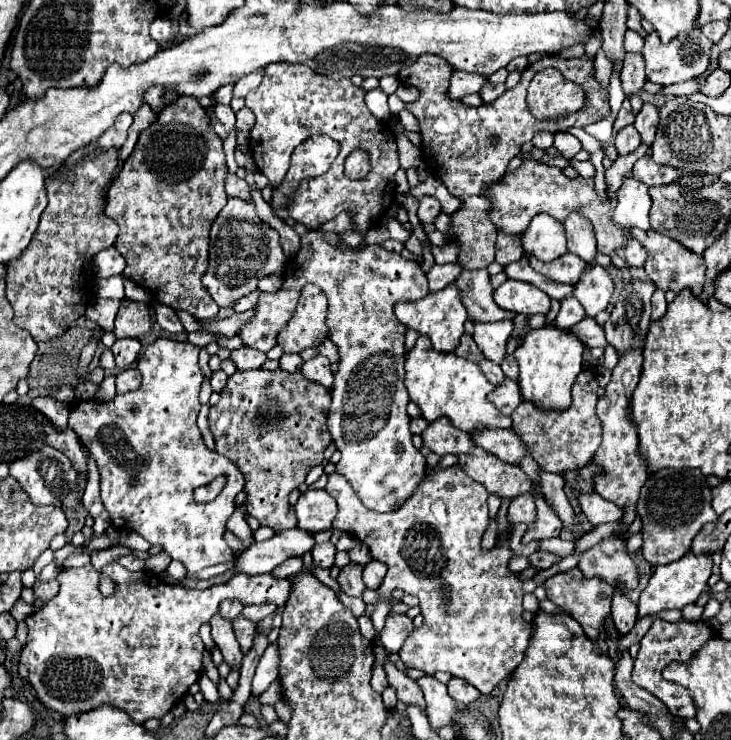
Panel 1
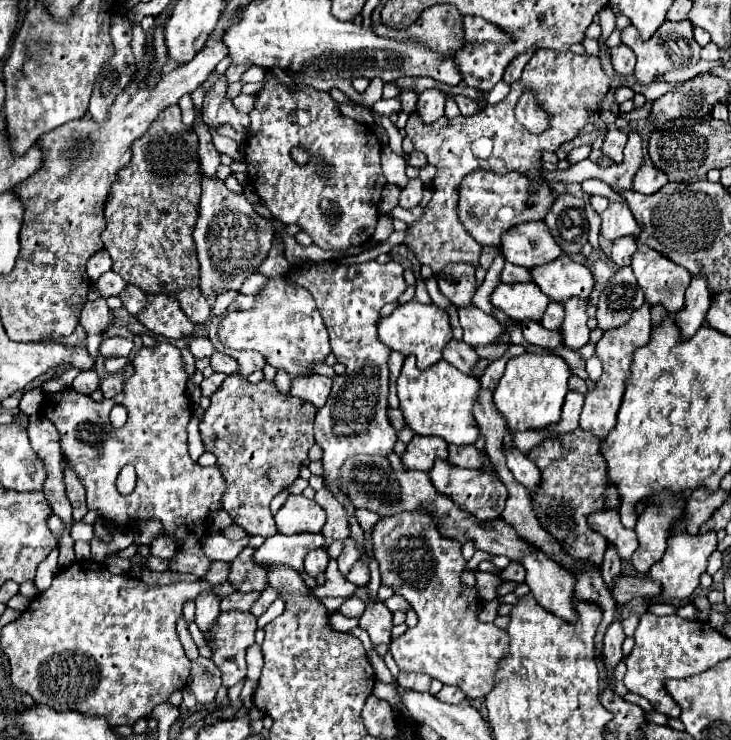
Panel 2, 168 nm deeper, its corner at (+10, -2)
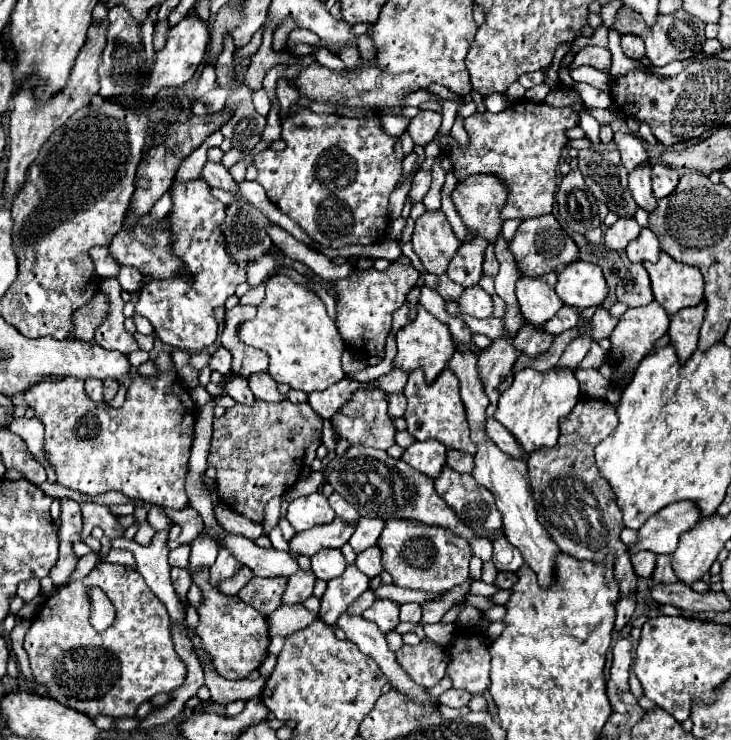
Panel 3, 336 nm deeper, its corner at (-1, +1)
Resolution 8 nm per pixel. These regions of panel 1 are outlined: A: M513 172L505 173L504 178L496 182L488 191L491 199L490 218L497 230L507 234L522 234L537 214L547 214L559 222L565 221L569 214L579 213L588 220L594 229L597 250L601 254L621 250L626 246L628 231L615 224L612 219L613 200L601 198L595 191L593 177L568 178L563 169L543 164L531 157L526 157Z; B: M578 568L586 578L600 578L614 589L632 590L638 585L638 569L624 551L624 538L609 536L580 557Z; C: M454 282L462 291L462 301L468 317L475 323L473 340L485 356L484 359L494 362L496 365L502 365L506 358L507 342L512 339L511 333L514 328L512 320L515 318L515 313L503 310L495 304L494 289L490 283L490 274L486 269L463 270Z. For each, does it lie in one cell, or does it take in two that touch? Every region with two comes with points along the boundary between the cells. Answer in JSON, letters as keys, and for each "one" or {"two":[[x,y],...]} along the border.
{"A":"one","B":"one","C":{"two":[[511,321],[500,320],[475,323]]}}

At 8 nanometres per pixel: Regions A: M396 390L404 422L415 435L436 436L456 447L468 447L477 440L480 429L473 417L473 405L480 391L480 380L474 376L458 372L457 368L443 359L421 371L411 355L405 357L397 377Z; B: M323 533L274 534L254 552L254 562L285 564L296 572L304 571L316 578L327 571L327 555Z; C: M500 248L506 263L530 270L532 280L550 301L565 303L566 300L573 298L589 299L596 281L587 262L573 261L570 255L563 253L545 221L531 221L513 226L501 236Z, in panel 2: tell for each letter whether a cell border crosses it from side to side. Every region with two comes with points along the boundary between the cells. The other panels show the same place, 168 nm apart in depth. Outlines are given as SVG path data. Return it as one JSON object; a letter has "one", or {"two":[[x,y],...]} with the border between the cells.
{"A":"one","B":{"two":[[323,547],[310,550],[304,556],[304,570]]},"C":{"two":[[563,253],[555,259],[537,265],[530,270]]}}

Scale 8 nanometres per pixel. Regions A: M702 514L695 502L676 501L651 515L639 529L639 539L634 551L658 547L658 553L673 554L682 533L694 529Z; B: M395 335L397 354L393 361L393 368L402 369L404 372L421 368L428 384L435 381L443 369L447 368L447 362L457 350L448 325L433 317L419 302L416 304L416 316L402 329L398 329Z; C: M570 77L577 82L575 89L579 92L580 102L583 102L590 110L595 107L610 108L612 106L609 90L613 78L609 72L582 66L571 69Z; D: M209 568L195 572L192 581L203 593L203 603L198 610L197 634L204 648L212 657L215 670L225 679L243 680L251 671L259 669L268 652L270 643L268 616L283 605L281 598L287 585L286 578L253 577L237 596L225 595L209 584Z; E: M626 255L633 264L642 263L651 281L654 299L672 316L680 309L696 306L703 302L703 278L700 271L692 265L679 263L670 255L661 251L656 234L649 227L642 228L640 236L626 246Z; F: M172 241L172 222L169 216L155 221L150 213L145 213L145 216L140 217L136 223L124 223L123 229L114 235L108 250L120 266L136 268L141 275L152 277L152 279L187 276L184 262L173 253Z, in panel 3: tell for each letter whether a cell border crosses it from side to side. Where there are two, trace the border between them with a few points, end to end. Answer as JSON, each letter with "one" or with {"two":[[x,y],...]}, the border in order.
{"A":"one","B":"one","C":{"two":[[577,82],[586,82],[608,92]]},"D":{"two":[[236,596],[256,608],[266,618]]},"E":{"two":[[661,251],[655,262],[648,260],[641,262]]},"F":"one"}

